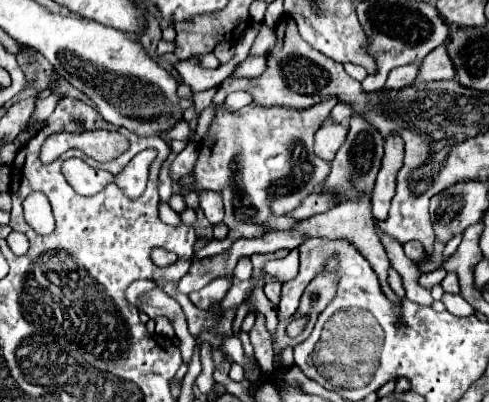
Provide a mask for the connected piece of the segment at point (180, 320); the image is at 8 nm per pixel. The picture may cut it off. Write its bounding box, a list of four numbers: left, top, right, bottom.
[137,292,193,364]

